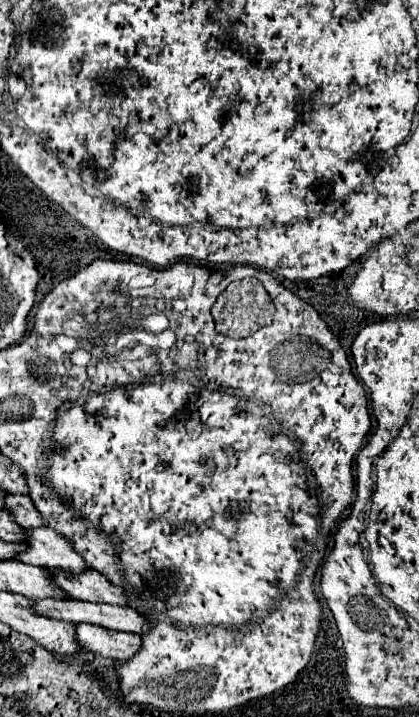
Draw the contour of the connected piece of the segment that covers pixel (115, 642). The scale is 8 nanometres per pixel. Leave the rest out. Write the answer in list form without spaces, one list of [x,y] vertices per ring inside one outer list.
[[[87,622],[75,624],[75,640],[83,650],[113,660],[125,660],[139,648],[139,634],[109,630]]]

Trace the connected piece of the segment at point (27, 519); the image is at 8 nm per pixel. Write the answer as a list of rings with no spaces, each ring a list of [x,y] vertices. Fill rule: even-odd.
[[[7,494],[5,496],[5,510],[15,518],[15,522],[21,528],[31,530],[31,528],[45,524],[45,520],[37,514],[37,510],[35,510],[35,506],[27,494],[21,494],[21,496]]]

